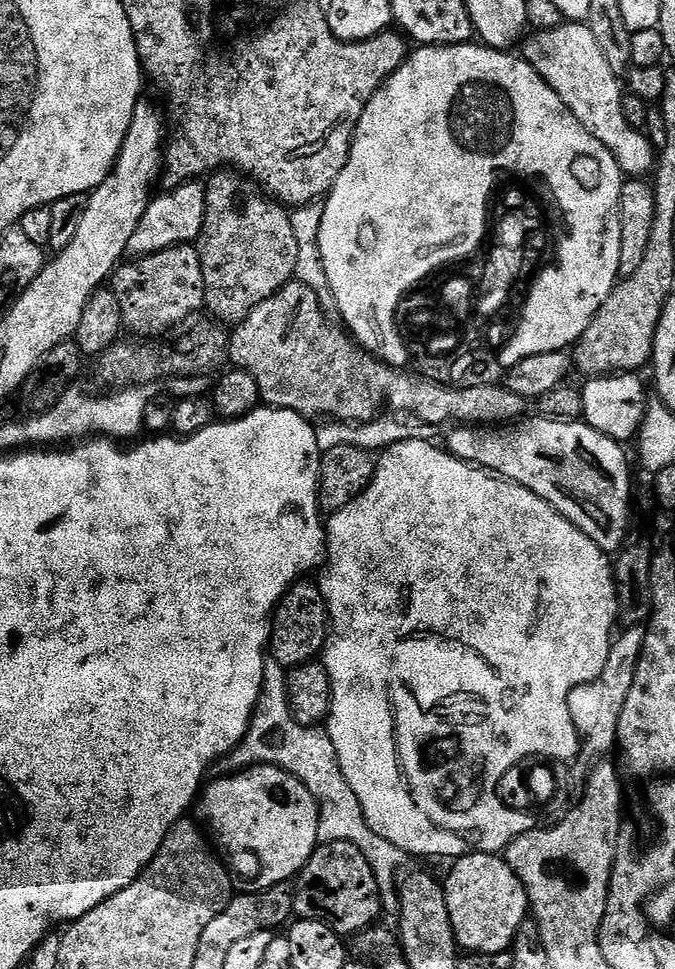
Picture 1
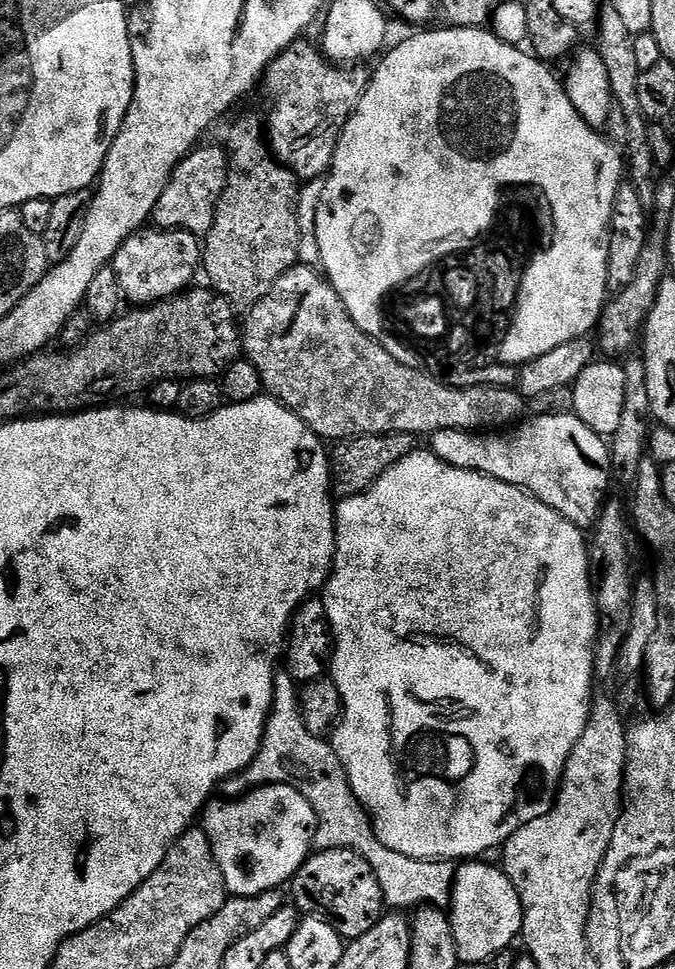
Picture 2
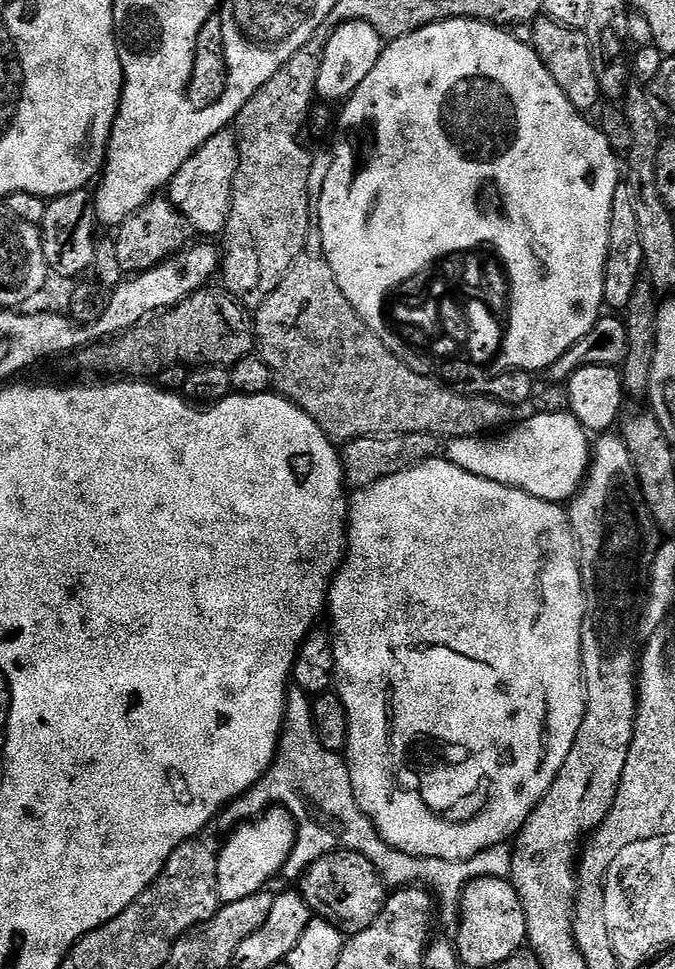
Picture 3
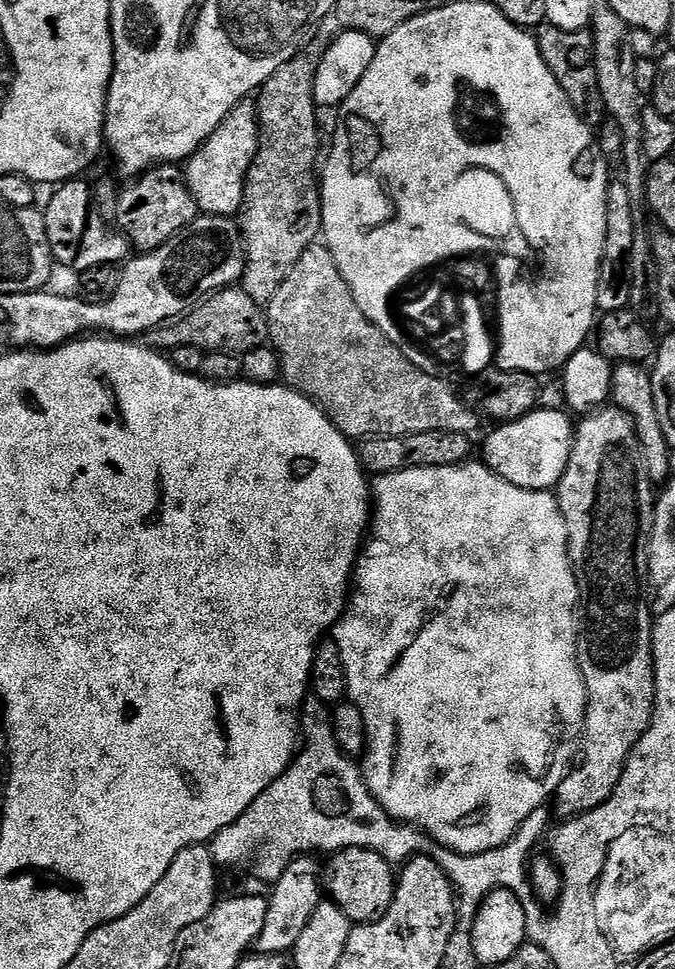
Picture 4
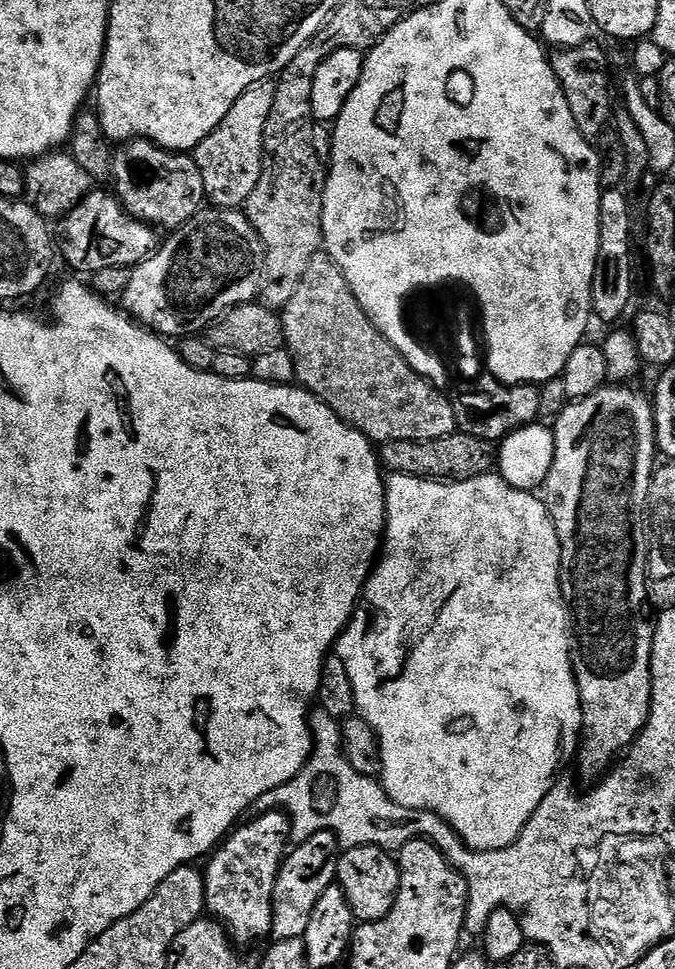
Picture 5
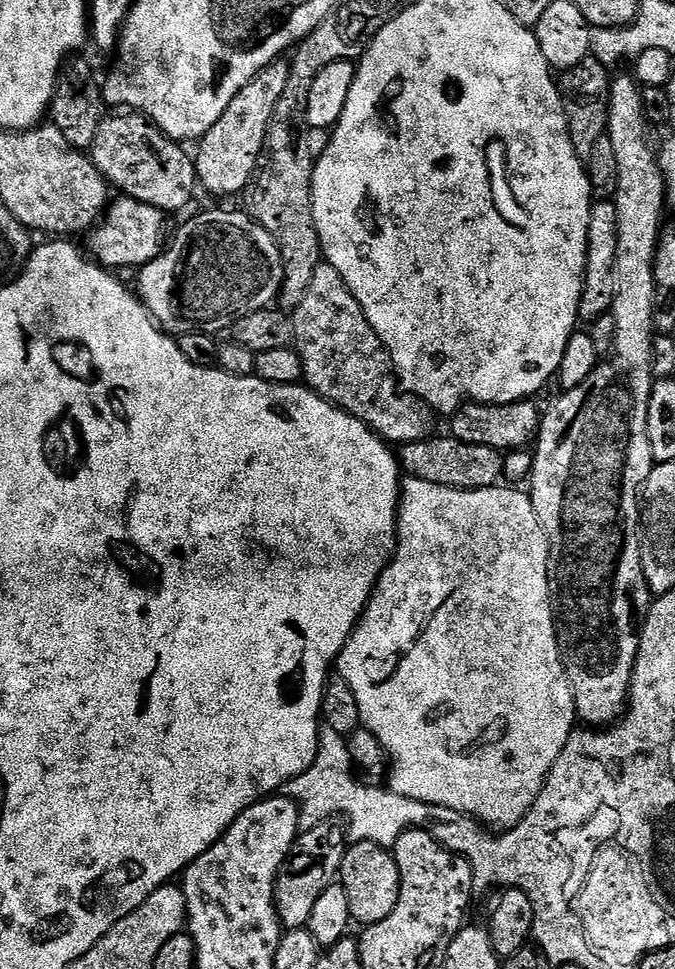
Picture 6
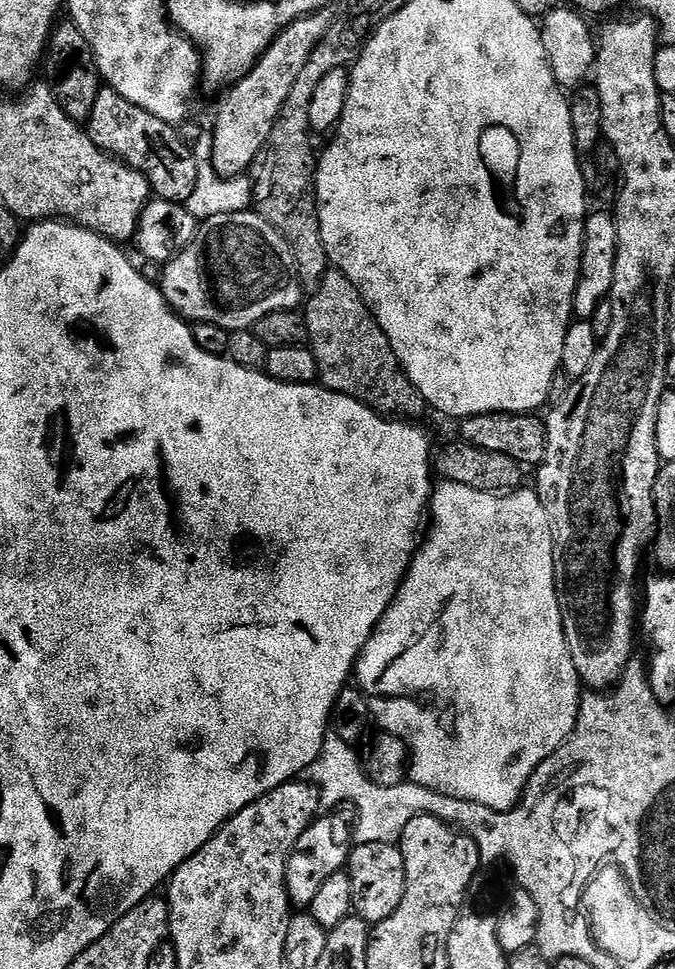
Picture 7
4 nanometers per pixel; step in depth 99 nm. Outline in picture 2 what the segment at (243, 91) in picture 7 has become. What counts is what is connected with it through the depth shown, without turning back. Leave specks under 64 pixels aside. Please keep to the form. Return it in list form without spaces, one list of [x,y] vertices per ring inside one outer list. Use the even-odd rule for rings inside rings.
[[[206,144],[193,148],[174,170],[166,190],[162,190],[162,198],[158,198],[152,211],[151,223],[155,227],[192,232],[203,238],[214,226],[218,202],[228,177],[228,154],[221,145],[219,148],[216,144]]]

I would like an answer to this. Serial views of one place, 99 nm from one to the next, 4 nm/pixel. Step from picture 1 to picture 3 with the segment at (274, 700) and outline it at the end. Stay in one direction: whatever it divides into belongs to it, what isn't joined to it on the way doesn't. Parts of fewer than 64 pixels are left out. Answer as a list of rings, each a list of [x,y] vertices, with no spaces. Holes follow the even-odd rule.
[[[295,686],[289,687],[284,701],[284,728],[280,731],[280,745],[276,747],[276,760],[272,767],[266,770],[266,774],[256,783],[253,788],[246,790],[240,797],[232,801],[218,817],[218,824],[224,830],[231,830],[237,824],[243,824],[268,811],[273,805],[287,810],[297,822],[296,826],[296,845],[286,862],[282,873],[283,879],[299,881],[307,872],[309,866],[318,858],[337,850],[347,850],[357,852],[374,862],[374,866],[380,871],[380,877],[389,889],[395,890],[405,886],[420,885],[430,886],[430,891],[438,905],[438,920],[444,923],[444,928],[449,937],[454,938],[460,929],[460,903],[464,887],[472,880],[477,880],[483,876],[507,877],[512,870],[512,850],[513,845],[505,842],[495,844],[492,848],[482,850],[474,854],[469,860],[439,860],[438,858],[426,858],[425,856],[407,856],[405,852],[400,852],[392,848],[382,837],[380,831],[372,825],[369,818],[358,806],[356,801],[356,791],[350,782],[350,770],[348,761],[339,752],[326,750],[316,733],[316,723],[312,706],[314,700],[308,693]]]

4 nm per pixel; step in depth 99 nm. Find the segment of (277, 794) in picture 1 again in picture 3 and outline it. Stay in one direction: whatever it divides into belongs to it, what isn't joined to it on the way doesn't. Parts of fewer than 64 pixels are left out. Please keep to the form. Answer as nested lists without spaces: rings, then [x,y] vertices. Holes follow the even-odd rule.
[[[273,806],[262,815],[237,824],[227,833],[228,841],[218,848],[218,894],[221,905],[265,891],[268,883],[283,873],[296,845],[296,826],[295,818],[286,809]]]

